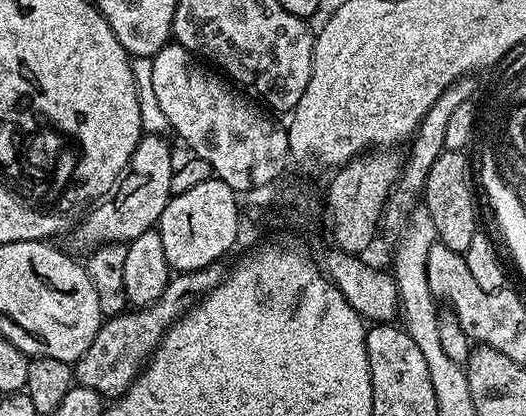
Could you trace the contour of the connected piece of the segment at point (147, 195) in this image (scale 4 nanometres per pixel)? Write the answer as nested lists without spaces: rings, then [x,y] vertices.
[[[145,135],[139,140],[131,156],[129,173],[130,176],[147,178],[129,186],[124,193],[116,192],[110,199],[100,200],[94,206],[96,209],[71,233],[71,241],[77,248],[90,251],[96,245],[109,241],[129,243],[137,239],[137,235],[145,235],[145,231],[158,226],[161,211],[165,211],[172,199],[170,180],[176,170],[176,166],[171,165],[171,145],[167,139],[163,135]]]

